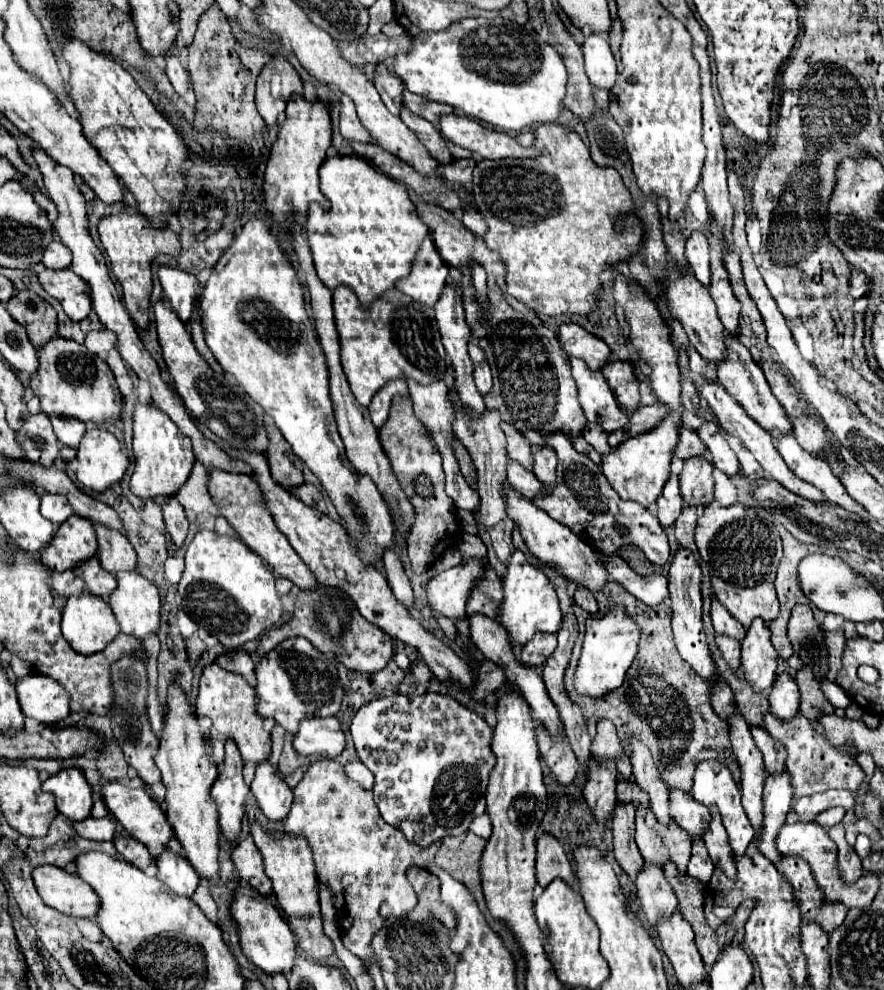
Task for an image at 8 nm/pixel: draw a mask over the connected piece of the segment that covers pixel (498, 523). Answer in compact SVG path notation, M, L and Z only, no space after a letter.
M455 410L455 436L459 438L459 442L469 450L475 468L479 472L479 496L481 496L481 504L479 510L475 512L477 522L479 522L479 536L487 546L487 558L491 562L491 566L495 568L495 572L499 576L505 574L507 570L507 562L511 558L511 554L515 552L513 544L511 544L511 530L513 530L513 520L507 516L505 510L505 500L503 494L507 494L509 486L503 474L503 462L507 462L507 454L505 454L505 438L503 438L503 430L499 426L501 418L499 414L489 412L483 414L483 418L479 418L479 422L463 422L463 418L459 418L459 410Z

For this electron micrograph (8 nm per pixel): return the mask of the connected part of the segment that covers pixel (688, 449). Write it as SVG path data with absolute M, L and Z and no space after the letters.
M683 426L683 430L679 432L681 438L679 438L679 446L675 450L675 456L681 458L681 460L687 460L691 456L701 456L705 446L703 442L699 442L699 436L695 434L695 430L689 430Z

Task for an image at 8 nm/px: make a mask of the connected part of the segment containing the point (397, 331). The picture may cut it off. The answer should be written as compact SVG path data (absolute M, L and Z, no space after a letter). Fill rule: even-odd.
M343 286L333 292L333 312L335 312L335 326L339 332L341 364L345 376L357 402L361 406L371 404L369 414L375 428L381 428L385 424L395 396L403 398L409 396L407 382L391 382L391 380L411 378L417 384L427 386L445 376L447 372L445 350L441 344L439 328L435 326L433 308L419 306L419 302L411 302L411 298L399 294L399 290L389 290L389 294L379 298L379 302L371 306L371 310L363 310L355 294L351 294L351 290Z

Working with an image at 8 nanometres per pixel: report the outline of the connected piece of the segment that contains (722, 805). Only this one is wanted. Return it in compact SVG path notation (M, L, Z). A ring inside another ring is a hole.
M701 762L695 770L695 784L691 788L691 796L703 806L707 806L707 808L715 806L719 810L723 826L725 826L727 836L729 836L729 846L731 846L735 858L741 858L745 854L747 846L751 844L753 836L755 836L755 830L753 830L751 822L749 822L749 818L741 806L741 788L733 780L729 768L719 764L719 762Z

